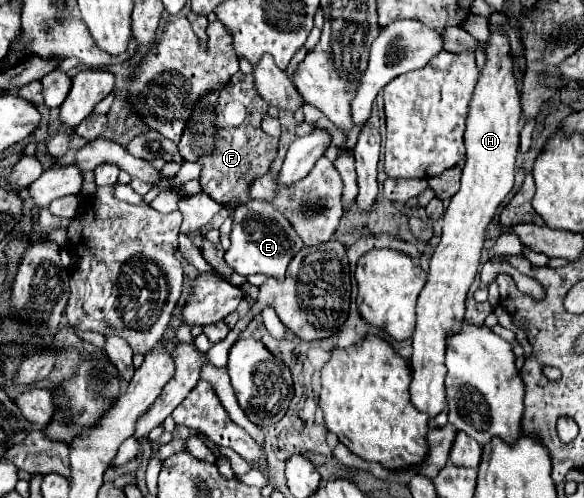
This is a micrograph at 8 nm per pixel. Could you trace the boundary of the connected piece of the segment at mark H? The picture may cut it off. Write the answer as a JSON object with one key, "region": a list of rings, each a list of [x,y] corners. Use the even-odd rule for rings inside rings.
{"region":[[[494,31],[488,39],[486,67],[480,73],[474,97],[470,101],[470,113],[466,119],[466,165],[462,169],[462,185],[450,199],[444,211],[442,237],[430,259],[428,281],[418,297],[416,305],[416,329],[412,335],[414,353],[410,357],[412,383],[410,399],[416,409],[430,415],[432,419],[446,407],[444,391],[444,351],[446,335],[456,333],[464,319],[464,301],[468,289],[478,273],[480,253],[484,247],[486,231],[496,217],[498,207],[514,185],[514,167],[518,153],[520,135],[520,95],[514,79],[514,63],[510,55],[508,39]]]}

